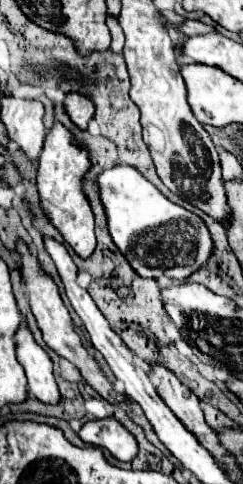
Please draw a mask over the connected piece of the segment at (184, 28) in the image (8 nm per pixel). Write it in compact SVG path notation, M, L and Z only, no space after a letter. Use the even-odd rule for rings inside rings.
M184 21L180 27L178 27L184 35L188 35L188 37L192 37L192 35L202 35L202 33L210 33L210 31L214 31L214 27L210 27L210 25L204 25L204 23L200 23L200 21Z

